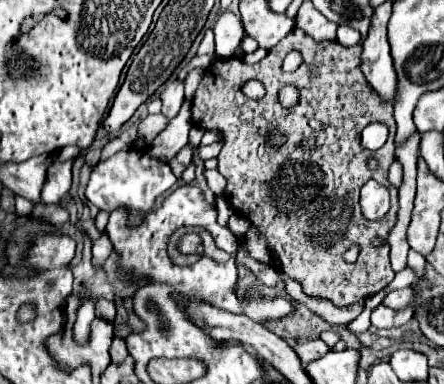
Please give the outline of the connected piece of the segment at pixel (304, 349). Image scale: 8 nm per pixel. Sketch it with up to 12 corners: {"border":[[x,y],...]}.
{"border":[[321,338],[295,346],[303,364],[325,356],[329,348]]}

